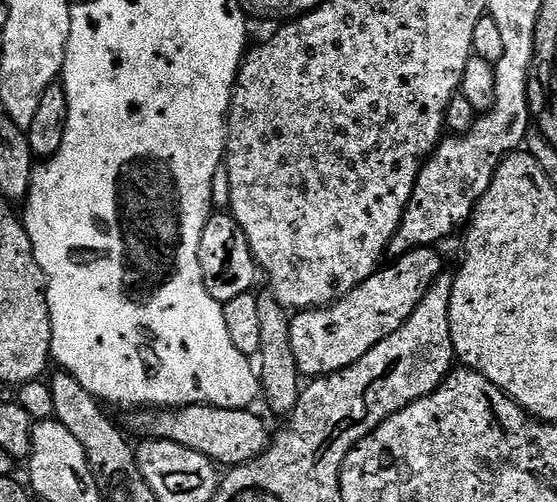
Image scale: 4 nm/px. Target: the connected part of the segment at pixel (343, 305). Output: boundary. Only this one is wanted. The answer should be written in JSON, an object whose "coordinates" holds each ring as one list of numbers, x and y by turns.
{"coordinates":[[439,249,411,250,395,259,389,270,377,269,358,288,354,288,330,306,293,313,290,318,290,348,294,348,294,360,301,375,309,379,350,368,366,352,370,352,382,340,386,340,418,308,422,299,428,297,428,289,436,283,442,272]]}

